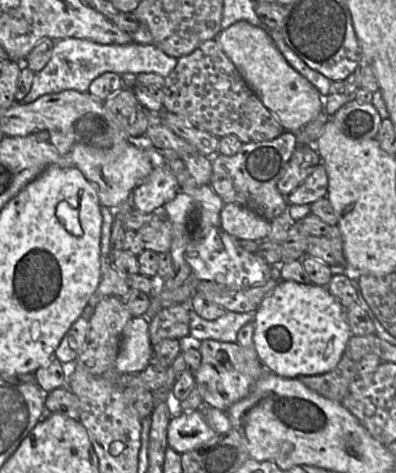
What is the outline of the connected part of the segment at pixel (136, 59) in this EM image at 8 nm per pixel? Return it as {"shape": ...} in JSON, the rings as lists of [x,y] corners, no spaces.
{"shape":[[[66,38],[56,41],[47,65],[35,73],[30,92],[21,103],[28,104],[46,94],[56,94],[65,90],[88,92],[91,82],[106,72],[119,75],[124,73],[156,73],[166,78],[177,65],[177,58],[168,56],[152,45],[132,42],[126,45],[103,45],[87,39]]]}

